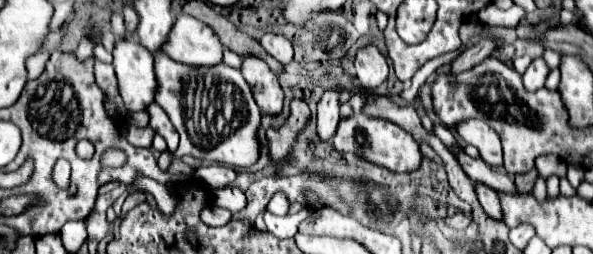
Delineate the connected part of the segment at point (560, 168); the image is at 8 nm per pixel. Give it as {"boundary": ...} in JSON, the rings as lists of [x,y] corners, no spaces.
{"boundary":[[[544,154],[544,156],[538,156],[536,158],[536,169],[540,176],[547,180],[550,174],[556,174],[558,178],[564,178],[566,176],[566,162],[558,156],[550,156],[550,154]]]}

